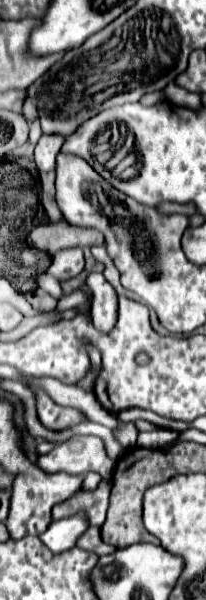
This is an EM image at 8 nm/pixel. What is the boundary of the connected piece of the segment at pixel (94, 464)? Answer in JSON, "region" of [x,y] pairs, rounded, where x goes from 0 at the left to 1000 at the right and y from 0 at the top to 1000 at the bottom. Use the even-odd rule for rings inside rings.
{"region":[[[383,727],[335,730],[267,743],[238,757],[189,760],[189,780],[218,787],[325,787],[325,790],[422,790],[481,787],[500,797],[549,793],[558,770],[519,763],[500,750],[500,737],[461,727]]]}

